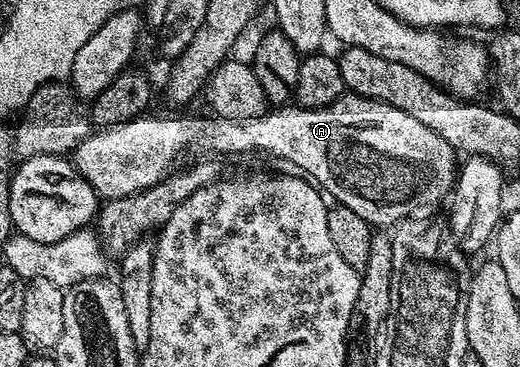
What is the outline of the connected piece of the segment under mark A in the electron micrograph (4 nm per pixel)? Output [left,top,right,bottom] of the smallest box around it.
[72,93,456,229]

